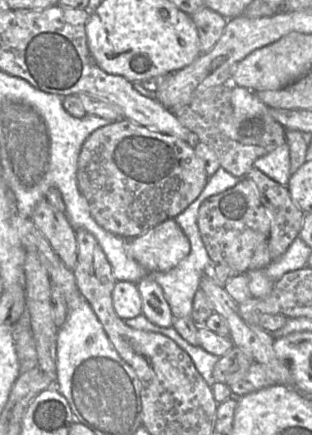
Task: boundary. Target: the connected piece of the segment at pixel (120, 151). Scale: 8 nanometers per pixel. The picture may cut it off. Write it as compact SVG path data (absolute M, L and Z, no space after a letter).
M121 118L107 126L95 130L84 142L78 159L78 188L87 200L93 218L105 230L125 239L139 237L165 220L174 219L174 217L183 212L198 198L205 188L208 178L201 160L195 153L194 144L175 136L155 131L125 118Z

